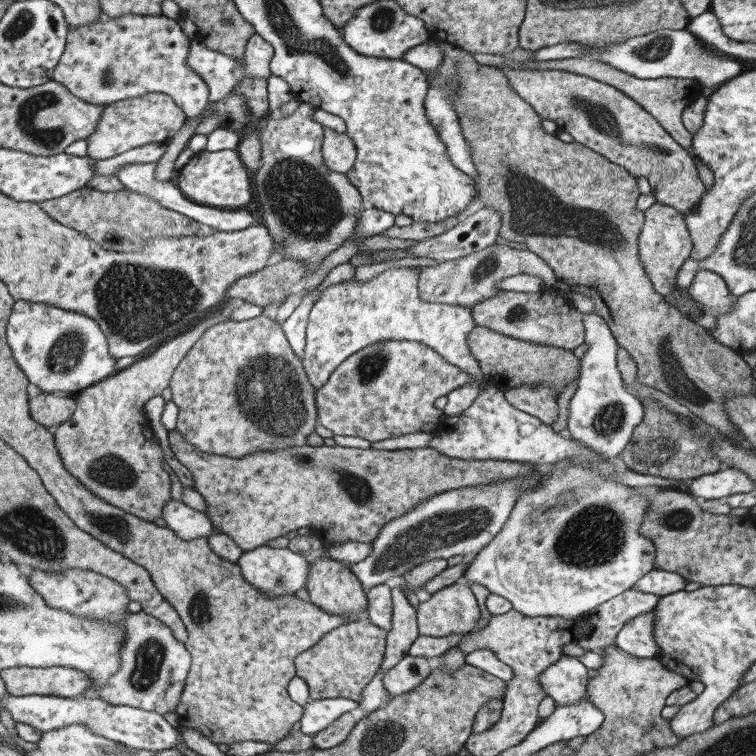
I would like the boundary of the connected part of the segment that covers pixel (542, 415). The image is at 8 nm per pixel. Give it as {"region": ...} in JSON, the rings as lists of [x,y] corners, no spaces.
{"region":[[[519,386],[504,391],[504,400],[515,409],[537,418],[543,425],[551,427],[557,419],[555,391],[549,386]]]}

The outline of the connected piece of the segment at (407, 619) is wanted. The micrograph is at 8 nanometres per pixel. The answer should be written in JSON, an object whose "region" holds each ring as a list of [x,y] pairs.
{"region":[[[399,587],[390,589],[392,615],[390,629],[386,634],[383,660],[379,666],[381,671],[387,671],[400,662],[418,635],[416,610],[405,599],[403,591]]]}

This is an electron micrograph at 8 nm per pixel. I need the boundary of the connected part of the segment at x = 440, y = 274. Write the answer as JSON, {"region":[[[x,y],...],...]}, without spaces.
{"region":[[[500,241],[461,258],[437,263],[434,266],[421,267],[417,271],[416,278],[418,297],[425,303],[462,306],[470,310],[476,302],[489,298],[499,291],[495,289],[495,282],[507,276],[515,276],[515,274],[538,276],[547,287],[557,282],[551,268],[534,252],[527,249],[513,249]]]}

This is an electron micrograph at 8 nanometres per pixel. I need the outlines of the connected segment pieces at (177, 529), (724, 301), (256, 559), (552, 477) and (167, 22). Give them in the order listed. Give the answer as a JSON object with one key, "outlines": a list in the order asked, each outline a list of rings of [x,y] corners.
{"outlines":[[[[169,499],[161,507],[160,517],[165,521],[166,528],[184,541],[207,538],[212,532],[212,525],[205,513],[191,509],[178,500]]],[[[704,269],[696,272],[685,292],[715,318],[730,311],[736,298],[728,293],[725,281],[718,274]]],[[[262,544],[251,550],[243,551],[236,563],[242,577],[258,591],[270,596],[270,599],[288,594],[304,597],[309,561],[303,556],[291,552],[287,547],[276,549]]],[[[561,462],[547,466],[538,483],[516,498],[499,533],[473,555],[461,581],[485,585],[490,593],[501,595],[523,616],[560,616],[567,620],[586,614],[654,569],[656,548],[651,539],[637,532],[647,509],[647,499],[637,490],[615,479],[600,477],[589,465]]],[[[101,14],[98,20],[67,31],[65,49],[53,67],[51,81],[62,84],[72,95],[89,104],[109,105],[147,93],[168,94],[187,118],[196,118],[208,105],[207,85],[185,64],[190,41],[178,23],[163,16],[124,14],[111,18]]]]}

